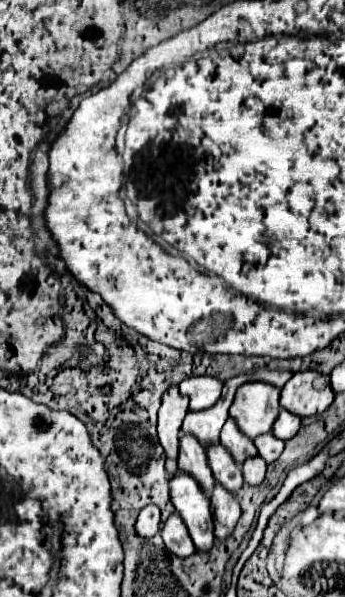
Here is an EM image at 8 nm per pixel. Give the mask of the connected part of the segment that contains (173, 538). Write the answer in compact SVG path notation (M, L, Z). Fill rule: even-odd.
M179 514L169 516L169 520L161 528L161 536L167 550L177 554L179 558L187 558L195 552L195 546L191 546L191 536L187 534L187 526L183 526L183 518L179 518Z

